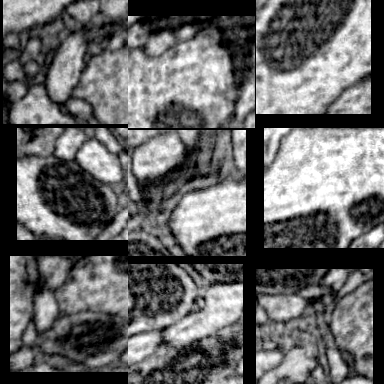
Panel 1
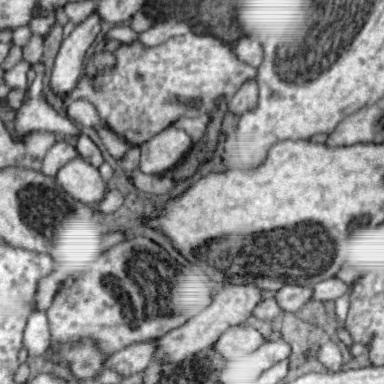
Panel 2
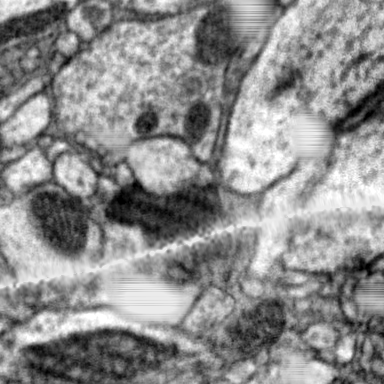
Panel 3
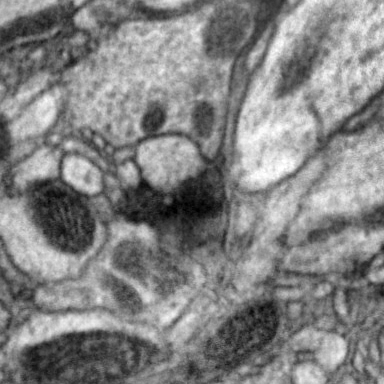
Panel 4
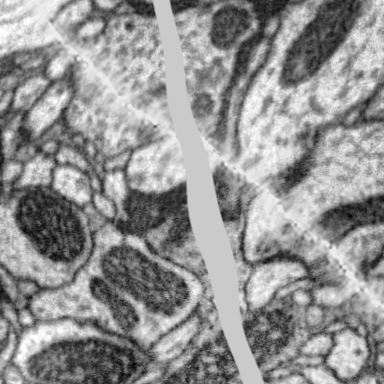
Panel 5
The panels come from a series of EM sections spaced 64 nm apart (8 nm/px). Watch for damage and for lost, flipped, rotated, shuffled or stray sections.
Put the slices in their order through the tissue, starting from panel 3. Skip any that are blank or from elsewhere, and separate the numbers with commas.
3, 4, 5, 1, 2

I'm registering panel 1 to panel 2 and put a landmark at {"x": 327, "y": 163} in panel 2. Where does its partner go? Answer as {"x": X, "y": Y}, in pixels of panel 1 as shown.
{"x": 332, "y": 149}

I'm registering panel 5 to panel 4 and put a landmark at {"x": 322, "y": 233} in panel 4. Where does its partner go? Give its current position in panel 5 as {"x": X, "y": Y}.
{"x": 328, "y": 226}

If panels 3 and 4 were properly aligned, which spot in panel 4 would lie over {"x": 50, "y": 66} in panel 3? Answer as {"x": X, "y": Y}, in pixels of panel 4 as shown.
{"x": 57, "y": 65}

